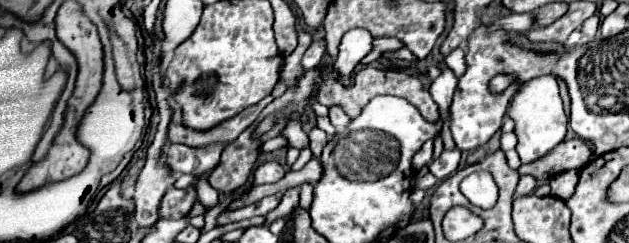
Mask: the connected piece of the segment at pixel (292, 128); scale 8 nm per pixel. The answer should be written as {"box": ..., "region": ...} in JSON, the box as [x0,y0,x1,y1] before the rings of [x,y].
{"box":[282,119,308,149],"region":[[[290,119],[288,125],[286,125],[286,129],[282,131],[282,135],[288,135],[290,147],[296,147],[296,149],[308,147],[308,135],[302,131],[300,119]]]}

